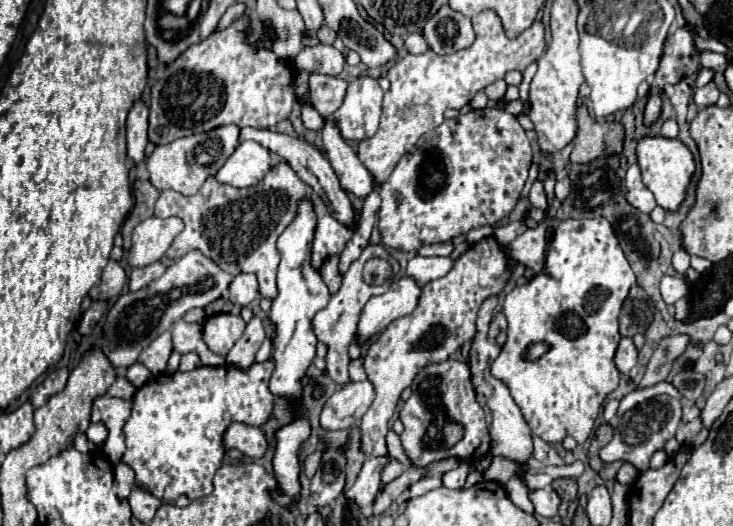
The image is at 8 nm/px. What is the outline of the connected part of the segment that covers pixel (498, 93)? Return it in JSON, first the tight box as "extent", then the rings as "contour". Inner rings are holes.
{"extent":[485,79,507,101],"contour":[[[503,79],[491,83],[491,85],[485,89],[485,93],[487,93],[487,97],[489,97],[491,101],[501,101],[503,95],[505,95],[505,91],[507,91],[507,83],[505,83]]]}

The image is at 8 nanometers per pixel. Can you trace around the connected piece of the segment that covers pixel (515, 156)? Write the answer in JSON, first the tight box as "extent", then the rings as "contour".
{"extent":[377,107,531,251],"contour":[[[487,107],[469,111],[457,119],[445,119],[399,159],[391,177],[379,189],[381,206],[377,227],[383,245],[395,251],[417,251],[421,245],[449,243],[453,237],[465,235],[475,227],[499,223],[517,205],[529,167],[531,145],[515,115],[501,111],[501,107]]]}

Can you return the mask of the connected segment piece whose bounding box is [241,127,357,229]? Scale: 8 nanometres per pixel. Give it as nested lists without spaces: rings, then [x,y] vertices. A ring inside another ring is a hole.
[[[243,127],[243,129],[241,129],[241,141],[247,141],[247,139],[253,139],[253,141],[261,143],[265,149],[275,151],[277,155],[281,155],[283,159],[287,159],[287,163],[293,167],[293,171],[299,175],[299,179],[305,181],[309,187],[313,187],[313,191],[317,191],[317,195],[321,197],[321,201],[325,203],[325,207],[329,209],[329,213],[331,213],[339,223],[343,223],[345,227],[357,229],[357,223],[355,223],[355,209],[353,209],[353,205],[351,205],[347,193],[341,191],[339,179],[337,179],[335,171],[331,169],[329,161],[327,161],[315,147],[307,145],[305,141],[301,141],[301,139],[297,139],[297,137],[289,137],[289,135],[283,135],[283,133],[277,133],[277,131]]]

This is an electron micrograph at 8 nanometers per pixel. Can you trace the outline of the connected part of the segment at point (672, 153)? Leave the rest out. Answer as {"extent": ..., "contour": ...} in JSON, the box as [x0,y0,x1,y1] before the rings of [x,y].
{"extent":[637,135,695,211],"contour":[[[663,135],[643,137],[637,143],[637,165],[641,169],[643,183],[655,195],[657,205],[661,205],[667,211],[675,211],[679,207],[679,203],[685,199],[689,179],[695,173],[695,161],[693,161],[693,155],[687,149],[687,145],[681,143],[679,139],[669,139]]]}

